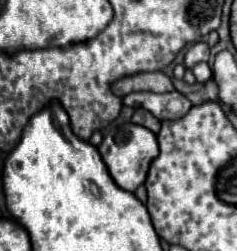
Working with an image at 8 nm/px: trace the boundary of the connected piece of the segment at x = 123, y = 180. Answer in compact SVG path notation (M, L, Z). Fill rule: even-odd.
M126 122L126 124L120 124L120 126L112 126L104 134L104 140L98 146L98 150L102 154L102 160L108 166L110 176L114 178L114 182L122 190L128 190L128 192L134 192L140 184L144 184L146 174L148 174L148 168L150 168L150 162L160 154L156 134L150 132L148 128L138 126L138 124L132 124L132 122Z

